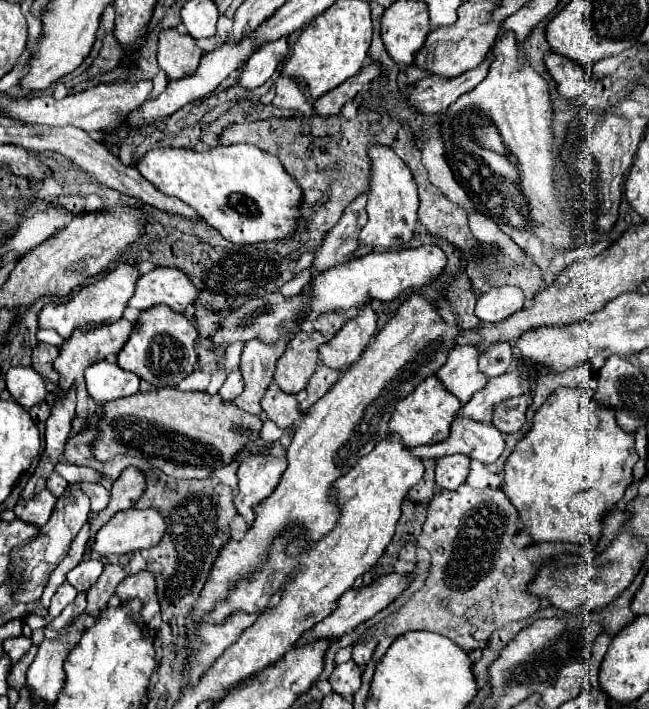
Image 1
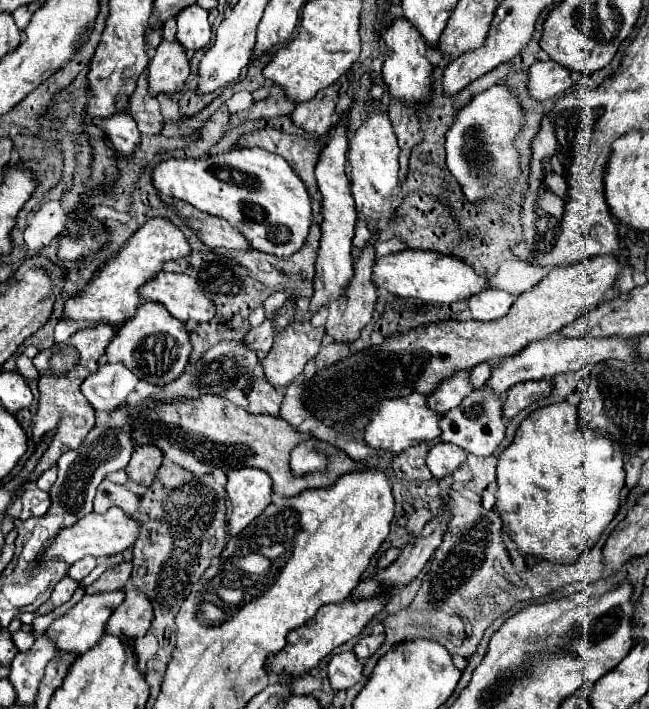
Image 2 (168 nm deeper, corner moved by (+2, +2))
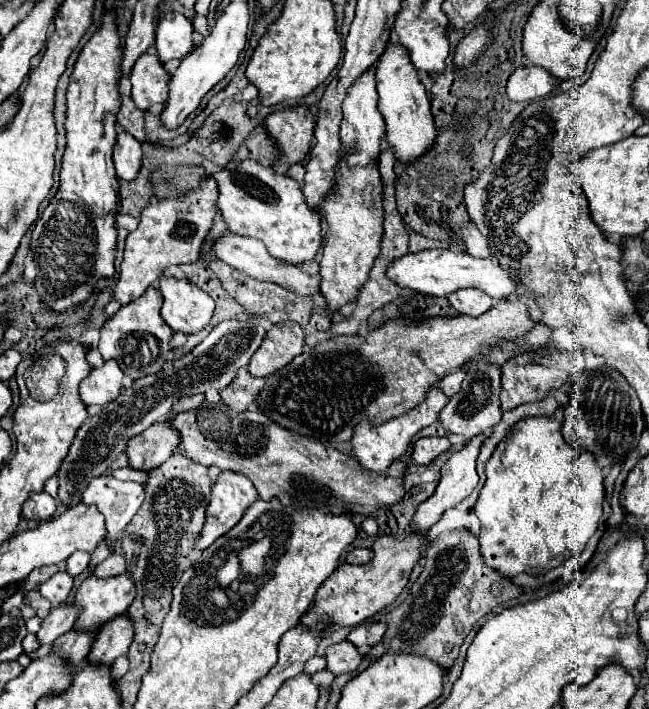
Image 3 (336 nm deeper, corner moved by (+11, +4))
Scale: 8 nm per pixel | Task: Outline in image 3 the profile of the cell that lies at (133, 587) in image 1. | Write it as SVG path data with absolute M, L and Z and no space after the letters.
M120 615L114 621L100 627L92 651L88 655L88 663L110 667L118 657L128 653L130 643L132 643L132 625L128 625L126 615Z

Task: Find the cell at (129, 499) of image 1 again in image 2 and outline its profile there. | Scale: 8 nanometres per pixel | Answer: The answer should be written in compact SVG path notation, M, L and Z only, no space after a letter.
M135 447L125 471L131 481L149 487L155 479L155 473L161 461L163 461L163 455L155 447Z

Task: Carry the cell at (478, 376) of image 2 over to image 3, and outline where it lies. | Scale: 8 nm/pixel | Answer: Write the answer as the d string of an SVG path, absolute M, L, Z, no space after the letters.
M452 371L452 373L444 375L444 377L436 383L436 387L442 389L444 395L452 397L454 393L460 391L460 383L462 383L462 379L464 379L464 371Z

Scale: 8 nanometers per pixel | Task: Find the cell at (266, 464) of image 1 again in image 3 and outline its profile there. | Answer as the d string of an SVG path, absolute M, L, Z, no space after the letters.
M222 471L212 485L210 503L206 507L206 521L196 539L196 549L204 551L218 537L228 533L244 515L244 509L258 501L256 487L248 477L232 471Z

